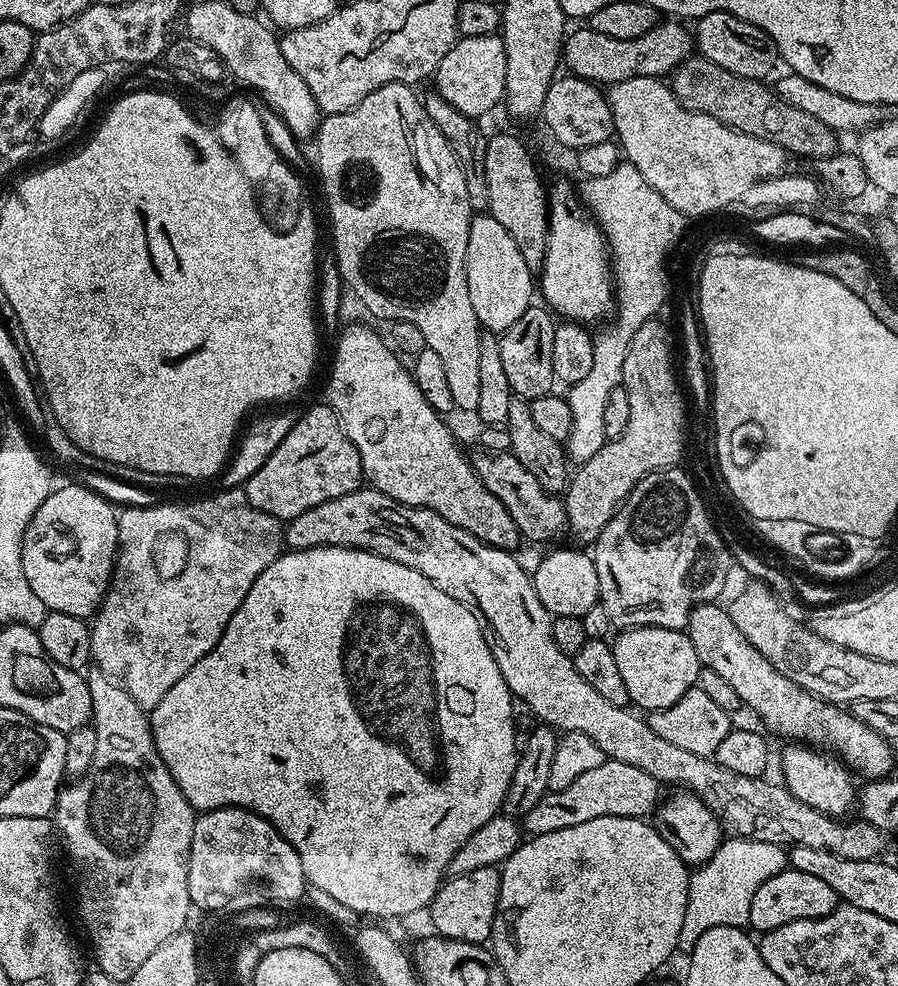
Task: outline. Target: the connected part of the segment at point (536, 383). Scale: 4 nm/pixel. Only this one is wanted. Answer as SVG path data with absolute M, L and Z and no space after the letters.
M533 306L499 337L502 370L506 370L506 378L513 393L523 400L531 402L534 398L542 398L553 391L554 334L557 325L553 313L547 307Z

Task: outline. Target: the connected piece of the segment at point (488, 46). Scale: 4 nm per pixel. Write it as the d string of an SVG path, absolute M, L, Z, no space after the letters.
M500 34L490 36L460 36L456 43L442 58L434 73L435 89L456 110L473 118L481 118L491 108L499 106L505 99L506 86L506 46Z

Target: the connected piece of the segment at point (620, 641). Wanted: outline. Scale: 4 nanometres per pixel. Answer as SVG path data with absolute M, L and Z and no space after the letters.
M629 628L611 641L614 663L626 682L626 694L637 709L645 708L651 714L666 706L674 706L682 694L697 687L701 662L694 642L690 642L687 631L679 628Z

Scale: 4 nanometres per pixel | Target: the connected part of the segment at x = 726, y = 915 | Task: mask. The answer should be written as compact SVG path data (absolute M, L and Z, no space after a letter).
M731 838L721 843L709 860L703 861L689 875L686 918L682 918L682 934L679 947L690 950L714 926L730 926L747 929L749 927L750 905L754 903L754 893L766 878L783 872L789 867L785 849L776 842L758 842L743 838Z

